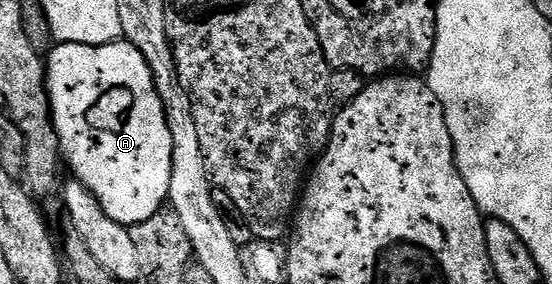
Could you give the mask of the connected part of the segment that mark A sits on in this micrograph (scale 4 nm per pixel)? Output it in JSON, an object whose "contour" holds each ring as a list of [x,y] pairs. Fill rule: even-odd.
{"contour":[[[117,42],[114,44],[62,44],[57,43],[46,56],[46,79],[48,81],[48,100],[52,103],[52,124],[60,139],[60,155],[63,163],[72,167],[71,175],[84,184],[98,198],[102,210],[114,222],[125,226],[146,222],[154,218],[157,212],[165,207],[170,190],[170,174],[172,173],[172,139],[166,126],[166,114],[162,100],[158,98],[158,90],[154,86],[154,78],[150,66],[146,66],[146,58],[130,43]]]}

